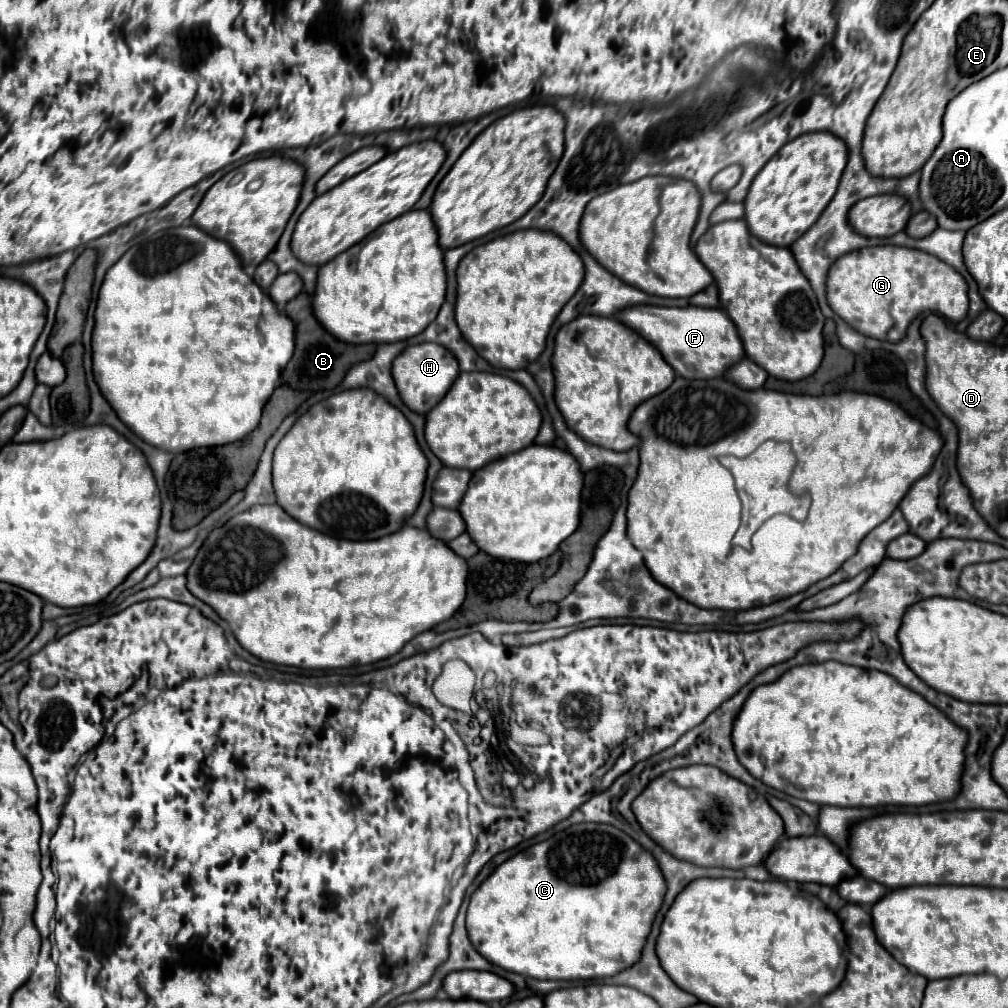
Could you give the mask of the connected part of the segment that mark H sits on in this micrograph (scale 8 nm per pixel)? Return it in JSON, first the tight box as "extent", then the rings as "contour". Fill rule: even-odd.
{"extent":[392,343,460,415],"contour":[[[420,343],[406,347],[392,363],[392,379],[396,383],[400,399],[410,411],[422,415],[428,413],[446,395],[446,389],[450,389],[458,373],[460,371],[458,371],[458,363],[454,361],[454,355],[446,353],[442,345],[434,345],[434,343]]]}

